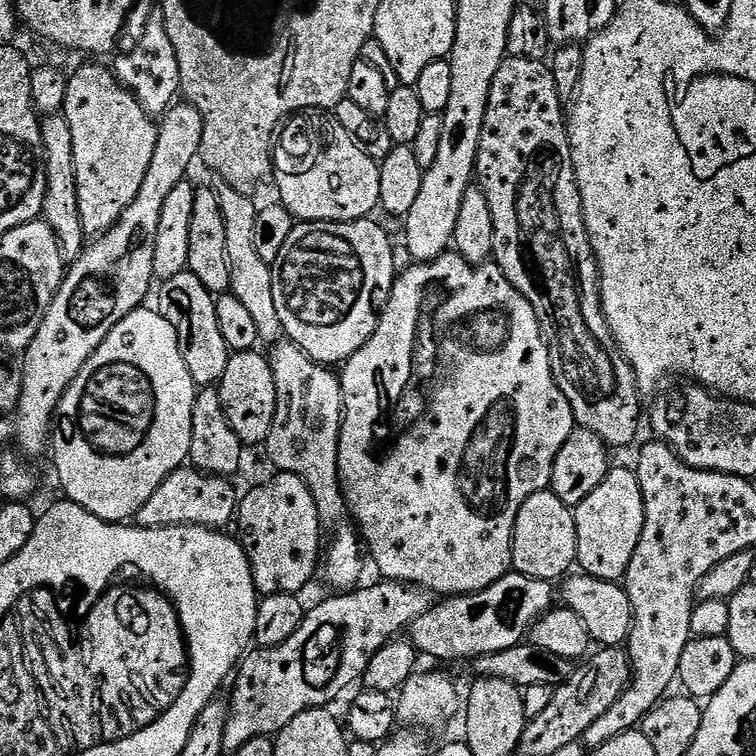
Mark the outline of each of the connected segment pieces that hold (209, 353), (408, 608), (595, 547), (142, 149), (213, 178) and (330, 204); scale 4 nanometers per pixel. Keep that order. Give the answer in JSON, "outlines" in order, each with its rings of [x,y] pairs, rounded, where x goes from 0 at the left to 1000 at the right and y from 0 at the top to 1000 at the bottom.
{"outlines":[[[[247,357],[216,372],[210,381],[209,411],[228,427],[235,442],[235,458],[241,463],[246,489],[251,489],[251,500],[257,500],[262,511],[290,509],[294,495],[299,495],[304,463],[299,458],[299,447],[294,447],[294,437],[288,437],[282,388],[275,386],[272,378],[267,378],[267,373],[262,373],[262,368],[257,368],[257,362]]],[[[501,770],[503,772],[492,772],[488,778],[483,775],[472,776],[470,780],[456,782],[454,786],[439,786],[435,794],[425,796],[419,804],[409,803],[402,812],[399,828],[394,828],[394,833],[389,833],[389,839],[384,839],[384,844],[378,844],[378,849],[373,849],[373,854],[362,854],[361,857],[339,857],[329,861],[323,872],[317,874],[310,889],[310,901],[312,906],[307,910],[307,926],[304,925],[304,935],[302,939],[302,954],[299,955],[299,966],[296,967],[296,992],[298,996],[311,997],[320,987],[325,987],[325,981],[331,981],[331,976],[341,976],[343,974],[364,975],[384,955],[389,955],[389,950],[394,950],[394,944],[399,944],[407,937],[426,937],[438,933],[438,926],[444,926],[466,903],[475,901],[480,896],[484,881],[489,876],[489,870],[495,870],[495,865],[515,847],[528,843],[529,836],[538,832],[553,817],[558,817],[558,812],[563,812],[563,807],[569,807],[574,798],[573,784],[566,783],[554,772],[526,772],[522,770]]],[[[806,618],[802,632],[791,638],[791,648],[784,648],[769,667],[761,668],[762,684],[762,746],[766,755],[775,762],[792,767],[824,769],[828,754],[833,749],[833,738],[839,738],[839,728],[844,728],[844,712],[849,712],[852,700],[852,665],[849,664],[849,643],[844,638],[840,623],[835,618]]],[[[111,85],[101,97],[90,101],[82,151],[87,161],[93,161],[93,179],[98,183],[98,235],[108,304],[112,313],[126,315],[152,299],[159,284],[183,259],[193,225],[198,225],[198,209],[204,209],[204,193],[209,193],[212,171],[208,160],[188,146],[175,122],[159,112],[152,94],[132,85]]],[[[261,209],[251,214],[247,242],[259,249],[288,250],[286,261],[294,272],[294,288],[299,288],[299,336],[304,352],[304,382],[306,390],[325,405],[325,410],[336,421],[341,431],[341,442],[345,451],[354,458],[365,455],[372,448],[373,435],[368,426],[368,409],[362,405],[362,373],[360,372],[360,357],[356,349],[341,341],[341,329],[336,325],[336,288],[341,279],[340,266],[332,259],[315,257],[303,243],[294,242],[283,225],[278,225],[270,213]]],[[[402,146],[369,171],[362,190],[362,249],[370,253],[369,269],[393,292],[429,291],[433,296],[452,296],[458,291],[479,291],[491,287],[503,267],[503,218],[468,193],[458,172],[447,167],[443,152],[429,146]]]]}

